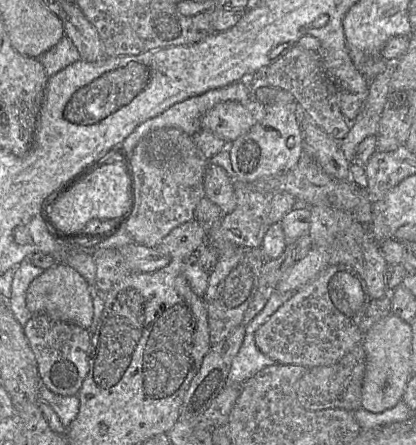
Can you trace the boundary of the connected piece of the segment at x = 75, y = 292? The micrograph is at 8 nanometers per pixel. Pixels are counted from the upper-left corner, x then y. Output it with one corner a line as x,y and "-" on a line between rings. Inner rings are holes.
56,263
31,282
26,294
26,305
31,314
46,314
52,319
86,329
91,326
93,319
93,299
88,282
66,263

